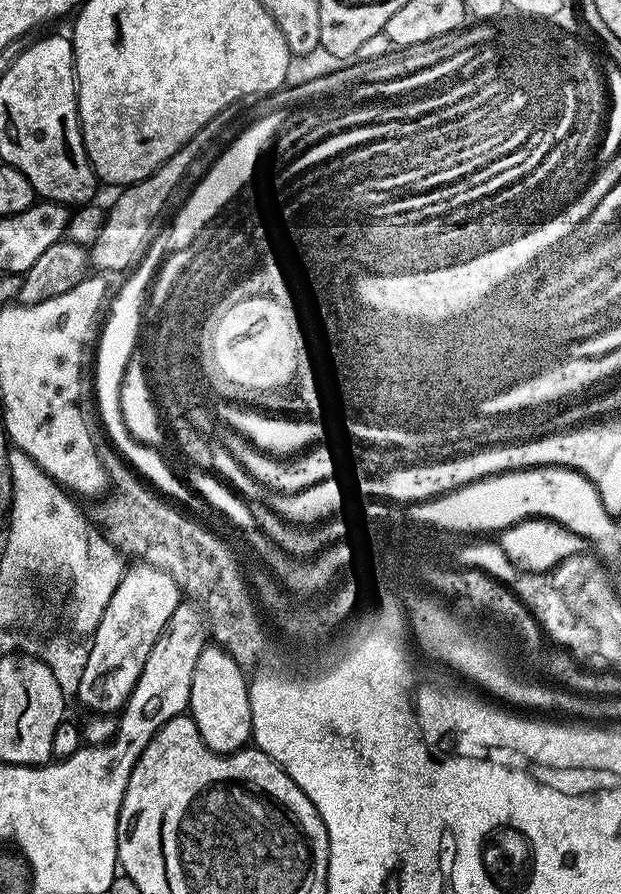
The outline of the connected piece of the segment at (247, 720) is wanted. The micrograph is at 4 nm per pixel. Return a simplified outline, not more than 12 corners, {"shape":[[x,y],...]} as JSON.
{"shape":[[206,646],[188,712],[212,752],[252,740],[250,680]]}

